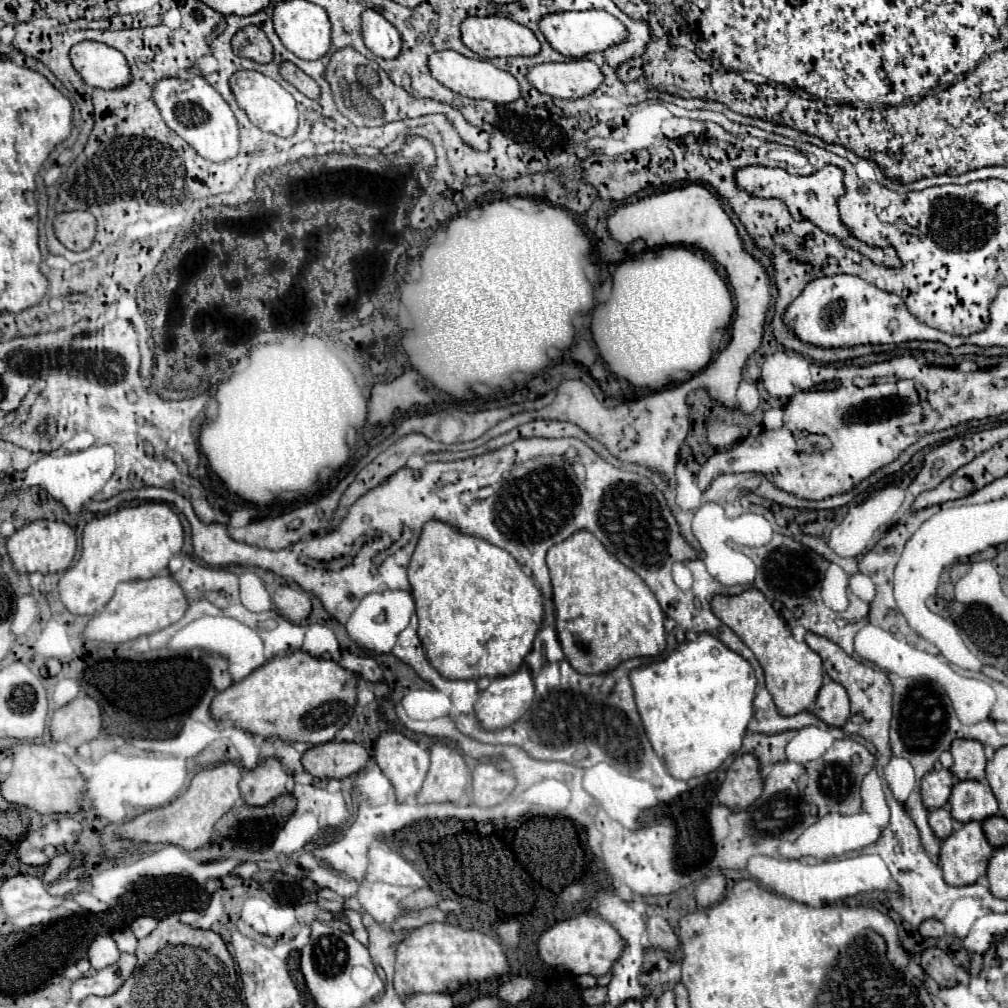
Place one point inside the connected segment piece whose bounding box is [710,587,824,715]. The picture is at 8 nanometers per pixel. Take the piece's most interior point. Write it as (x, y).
(793, 673)

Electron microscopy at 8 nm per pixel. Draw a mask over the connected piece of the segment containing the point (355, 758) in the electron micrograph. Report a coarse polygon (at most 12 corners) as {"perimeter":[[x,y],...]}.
{"perimeter":[[350,741],[316,745],[302,755],[316,779],[358,773],[368,751]]}

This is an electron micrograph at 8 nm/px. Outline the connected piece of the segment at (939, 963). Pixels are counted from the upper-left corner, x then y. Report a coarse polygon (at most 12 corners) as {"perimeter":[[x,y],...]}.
{"perimeter":[[938,947],[922,953],[922,969],[942,987],[956,985],[956,965]]}

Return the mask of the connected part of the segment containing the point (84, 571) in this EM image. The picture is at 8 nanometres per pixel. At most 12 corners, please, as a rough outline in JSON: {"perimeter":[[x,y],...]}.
{"perimeter":[[146,501],[84,527],[58,583],[74,615],[118,583],[166,573],[182,549],[168,503]]}

